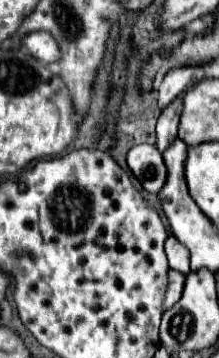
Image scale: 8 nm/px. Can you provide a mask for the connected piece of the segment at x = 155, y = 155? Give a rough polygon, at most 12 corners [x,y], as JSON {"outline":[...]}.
{"outline":[[136,145],[128,167],[148,193],[158,193],[166,167],[154,145]]}

